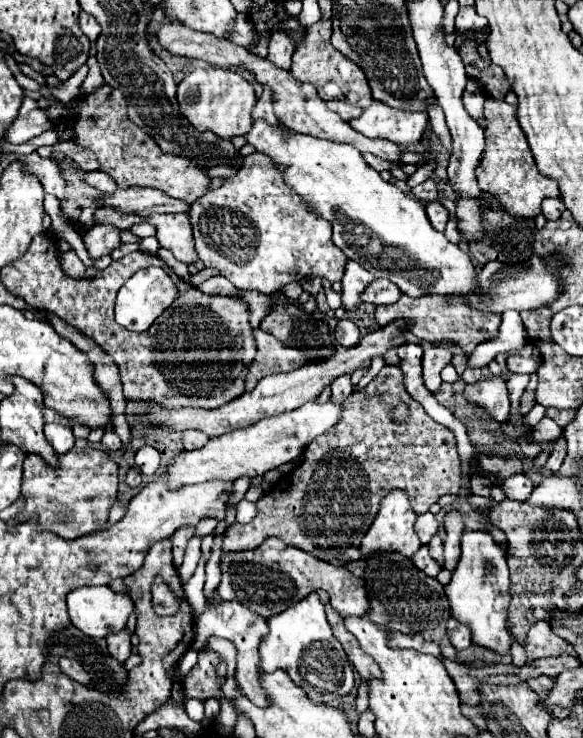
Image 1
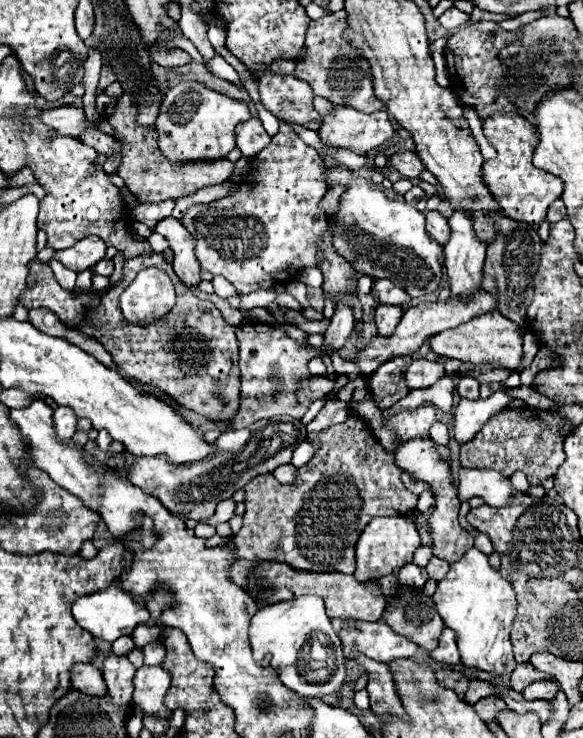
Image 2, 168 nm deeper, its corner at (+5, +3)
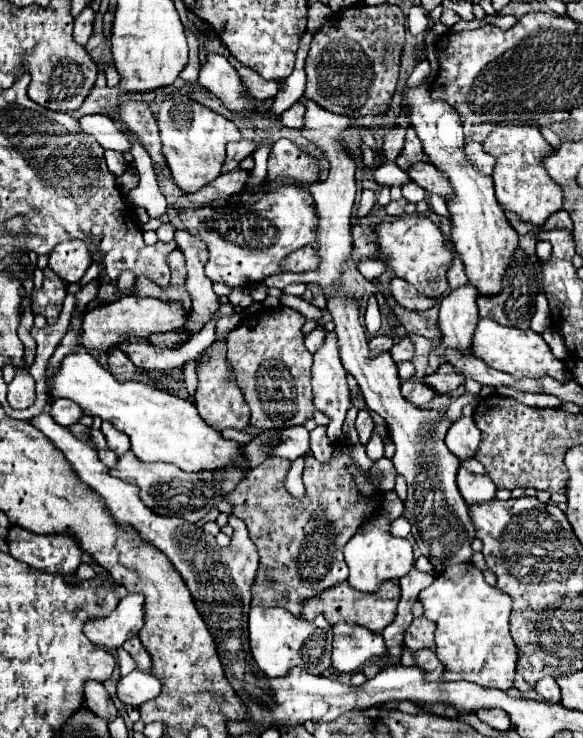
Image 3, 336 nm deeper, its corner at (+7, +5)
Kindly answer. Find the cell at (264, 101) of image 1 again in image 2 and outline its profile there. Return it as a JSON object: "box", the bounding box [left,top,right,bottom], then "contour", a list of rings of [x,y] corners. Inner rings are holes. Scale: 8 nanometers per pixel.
{"box":[236,117,270,157],"contour":[[[250,117],[248,121],[240,123],[236,127],[236,147],[242,151],[244,157],[254,157],[258,151],[262,151],[270,143],[270,135],[262,127],[262,121],[258,117]]]}

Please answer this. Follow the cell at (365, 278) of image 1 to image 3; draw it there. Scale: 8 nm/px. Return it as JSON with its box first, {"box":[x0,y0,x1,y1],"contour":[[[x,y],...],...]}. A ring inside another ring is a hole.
{"box":[312,333,350,441],"contour":[[[330,333],[322,345],[322,349],[314,355],[314,365],[312,365],[312,399],[314,399],[314,407],[324,413],[330,423],[328,423],[328,437],[336,437],[334,441],[338,441],[338,437],[342,435],[342,423],[346,419],[346,411],[350,409],[350,389],[346,385],[346,369],[342,367],[342,361],[340,361],[340,355],[338,355],[338,339],[336,339],[336,333]]]}

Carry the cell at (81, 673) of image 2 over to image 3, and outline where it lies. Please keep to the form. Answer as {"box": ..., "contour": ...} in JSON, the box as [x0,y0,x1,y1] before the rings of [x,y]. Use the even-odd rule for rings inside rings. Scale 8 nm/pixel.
{"box":[86,683,118,719],"contour":[[[86,683],[86,707],[90,707],[90,711],[94,711],[94,715],[102,717],[102,719],[114,719],[114,715],[118,713],[114,707],[114,701],[110,699],[110,695],[106,693],[102,683]]]}

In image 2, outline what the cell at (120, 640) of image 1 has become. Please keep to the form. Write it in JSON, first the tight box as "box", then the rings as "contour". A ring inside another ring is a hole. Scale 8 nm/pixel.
{"box":[104,651,134,707],"contour":[[[110,651],[104,659],[104,681],[108,685],[108,693],[112,695],[118,707],[124,707],[132,701],[134,693],[134,665],[128,661],[128,655],[116,655]]]}

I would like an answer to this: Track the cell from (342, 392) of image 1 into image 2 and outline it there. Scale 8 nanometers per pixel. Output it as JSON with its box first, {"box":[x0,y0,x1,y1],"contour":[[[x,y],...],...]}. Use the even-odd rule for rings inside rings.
{"box":[306,397,350,431],"contour":[[[328,397],[324,407],[322,407],[322,411],[306,425],[306,429],[308,431],[322,431],[322,429],[326,429],[326,427],[330,427],[334,423],[346,421],[348,413],[350,413],[350,405],[348,403],[338,401],[336,397]]]}

